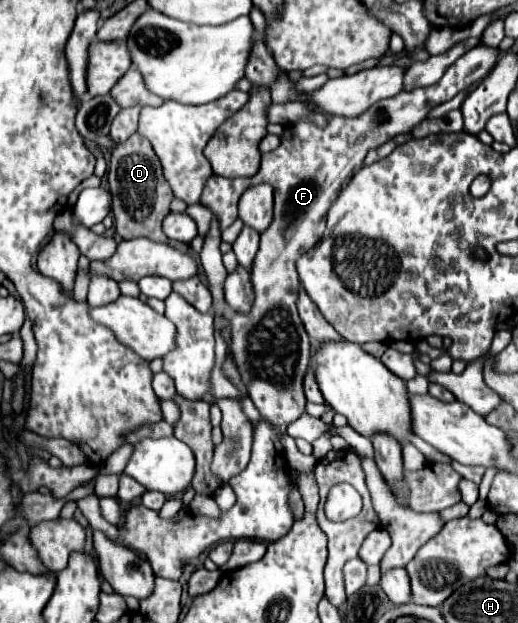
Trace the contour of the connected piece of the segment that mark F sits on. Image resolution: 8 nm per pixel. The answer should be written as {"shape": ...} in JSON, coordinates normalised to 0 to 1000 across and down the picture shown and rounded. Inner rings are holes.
{"shape":[[[923,72],[896,85],[896,91],[876,98],[846,133],[780,146],[772,149],[772,156],[722,165],[691,188],[637,185],[622,181],[606,169],[591,169],[595,178],[614,181],[629,191],[625,207],[618,207],[598,191],[556,197],[548,201],[548,213],[541,217],[537,239],[506,249],[498,284],[483,284],[479,291],[432,291],[432,284],[417,281],[405,284],[386,326],[421,345],[429,368],[436,368],[452,355],[459,316],[479,300],[506,291],[529,300],[529,352],[525,361],[502,377],[494,425],[486,425],[486,496],[475,506],[448,499],[440,509],[448,535],[448,579],[463,596],[467,612],[475,615],[479,637],[490,644],[494,657],[506,666],[506,676],[490,679],[486,737],[467,759],[440,772],[456,791],[456,807],[448,817],[429,820],[429,830],[398,830],[363,820],[351,833],[313,833],[305,820],[282,817],[278,811],[255,811],[243,836],[224,849],[224,843],[212,843],[193,827],[189,798],[170,795],[162,801],[151,801],[147,807],[178,849],[201,849],[236,875],[259,875],[259,881],[282,888],[305,926],[336,933],[351,926],[359,900],[378,897],[429,865],[498,865],[521,872],[556,856],[568,839],[568,827],[556,811],[564,775],[556,762],[560,753],[548,743],[548,717],[541,711],[541,701],[552,695],[552,685],[587,663],[591,637],[583,615],[598,583],[598,541],[571,499],[571,470],[579,461],[579,448],[568,422],[579,406],[591,406],[595,400],[602,400],[602,393],[618,387],[625,374],[625,348],[633,329],[641,329],[649,310],[656,310],[664,294],[680,287],[687,271],[699,268],[707,246],[714,239],[730,239],[772,213],[792,213],[795,204],[822,191],[838,172],[869,162],[880,149],[934,127],[954,108],[958,88],[958,79]]]}

